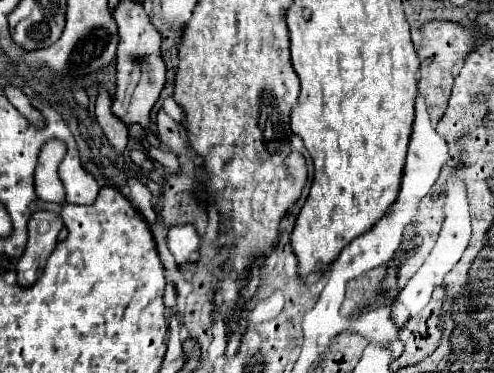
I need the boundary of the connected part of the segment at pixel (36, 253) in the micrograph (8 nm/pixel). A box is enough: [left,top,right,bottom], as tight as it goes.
[16,210,62,284]

